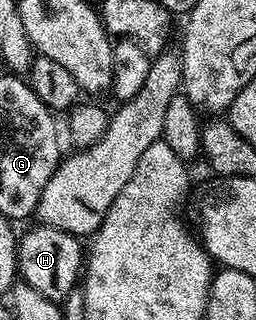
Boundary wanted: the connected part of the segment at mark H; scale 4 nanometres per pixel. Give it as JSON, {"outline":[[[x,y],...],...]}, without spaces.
{"outline":[[[35,225],[19,236],[16,245],[16,270],[19,278],[30,289],[38,289],[42,297],[63,304],[77,290],[86,266],[86,247],[75,239],[71,230],[63,227]]]}

